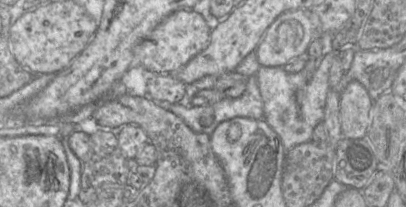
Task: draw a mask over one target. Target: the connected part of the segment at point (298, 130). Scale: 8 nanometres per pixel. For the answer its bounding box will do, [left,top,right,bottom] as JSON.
[255,53,336,150]

